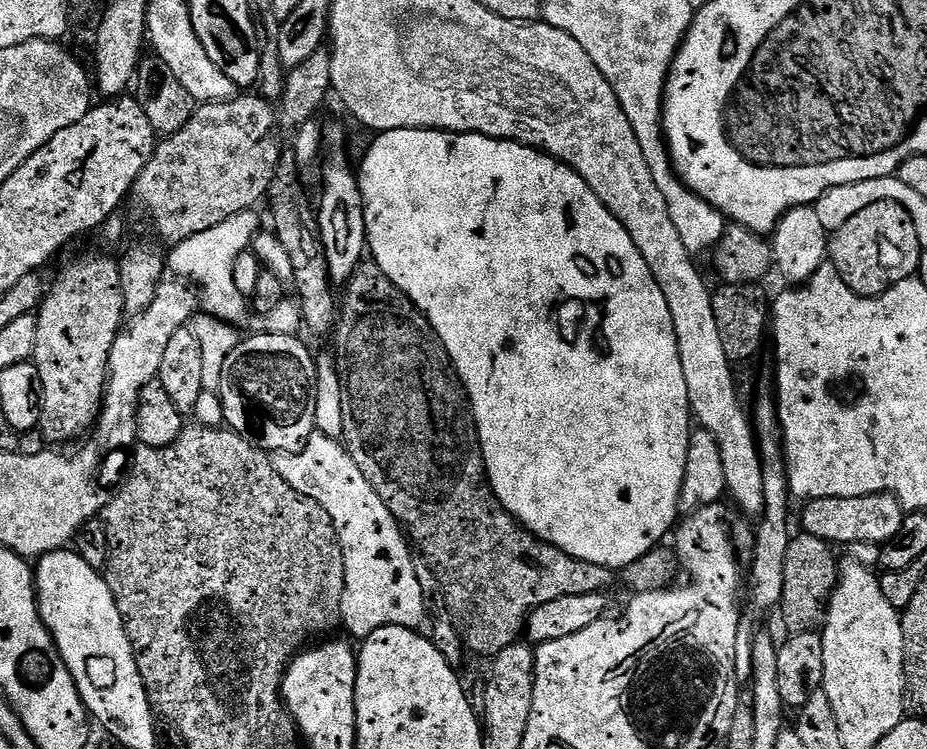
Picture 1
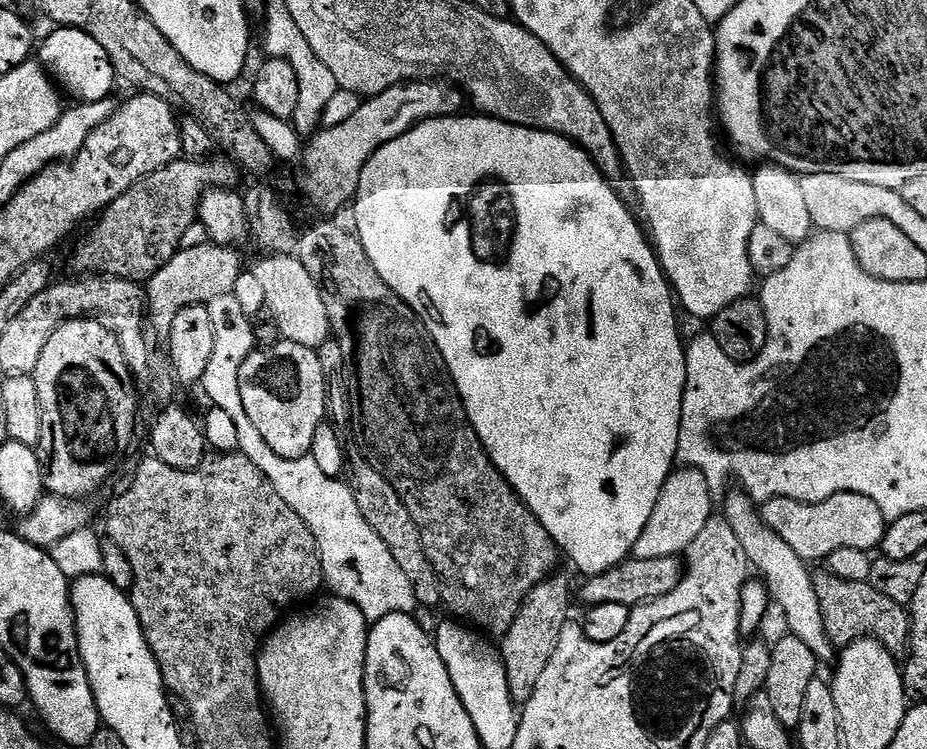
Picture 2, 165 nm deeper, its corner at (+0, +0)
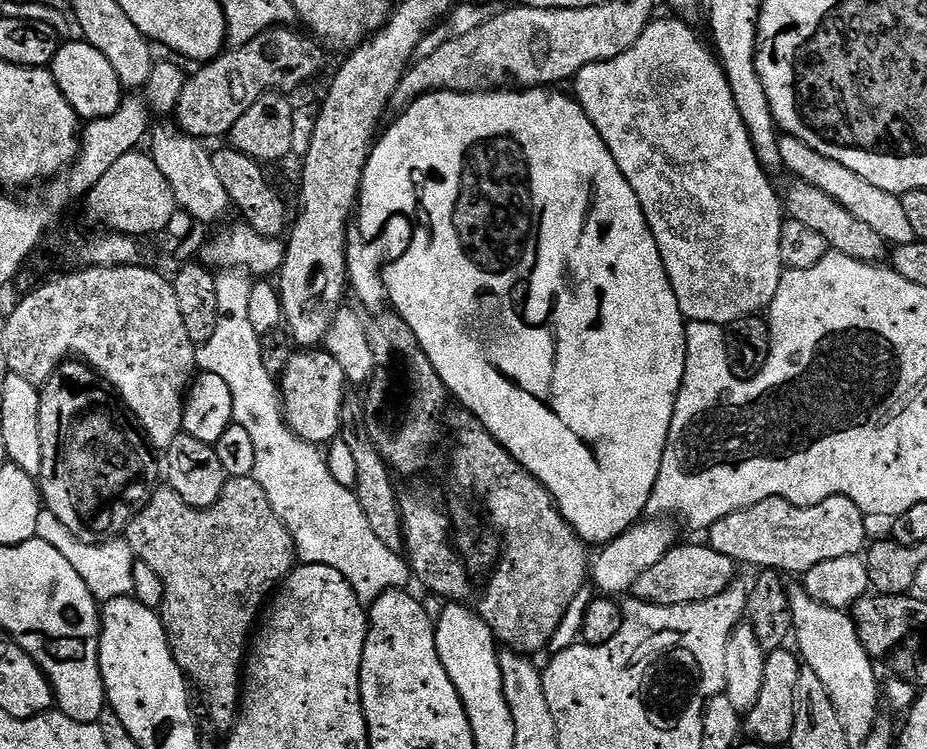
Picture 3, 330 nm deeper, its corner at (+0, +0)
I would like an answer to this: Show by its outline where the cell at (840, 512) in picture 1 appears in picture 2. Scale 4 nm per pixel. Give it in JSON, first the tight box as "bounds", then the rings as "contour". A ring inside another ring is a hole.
{"bounds":[760,492,886,562],"contour":[[[839,492],[817,504],[803,504],[794,498],[776,496],[773,500],[763,501],[760,517],[805,562],[827,561],[834,550],[862,550],[871,553],[879,549],[886,527],[882,510],[878,510],[878,502],[853,492]]]}

